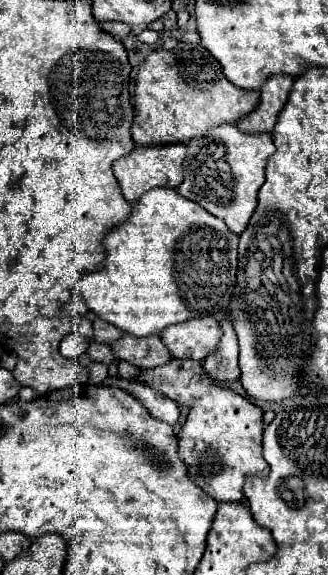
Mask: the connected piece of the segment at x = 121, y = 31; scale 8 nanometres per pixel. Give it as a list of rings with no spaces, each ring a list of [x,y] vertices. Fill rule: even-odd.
[[[102,22],[100,28],[106,30],[108,34],[112,34],[116,40],[122,40],[122,38],[126,38],[132,32],[132,26],[124,24],[124,22]]]

